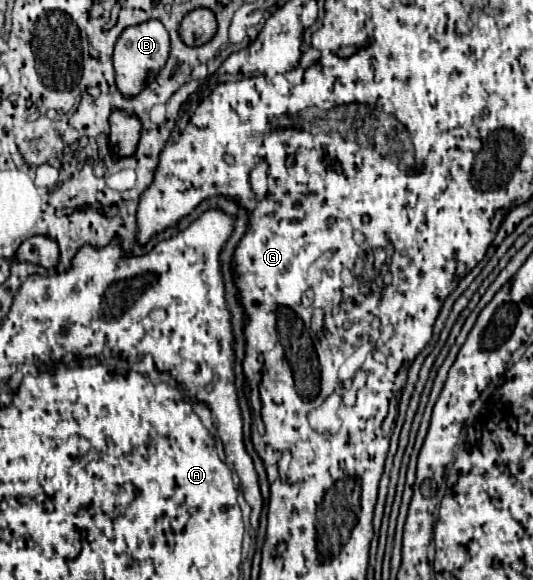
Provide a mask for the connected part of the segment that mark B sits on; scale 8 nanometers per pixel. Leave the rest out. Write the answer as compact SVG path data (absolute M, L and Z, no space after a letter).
M150 19L140 25L126 27L120 33L114 47L114 71L116 71L116 85L120 93L126 97L138 95L140 89L146 85L148 77L158 73L158 69L166 65L168 51L170 51L170 37L166 27L158 19Z

